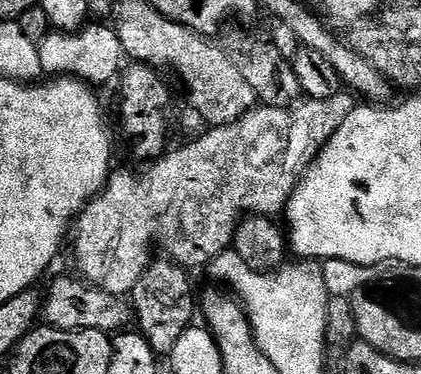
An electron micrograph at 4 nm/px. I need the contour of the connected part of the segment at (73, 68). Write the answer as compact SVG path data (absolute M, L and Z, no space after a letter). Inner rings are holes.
M92 21L79 31L50 30L45 39L36 45L45 76L79 79L81 83L96 89L100 89L103 83L110 82L112 78L113 82L121 74L126 56L115 26L108 24L107 27L104 23L107 22Z

